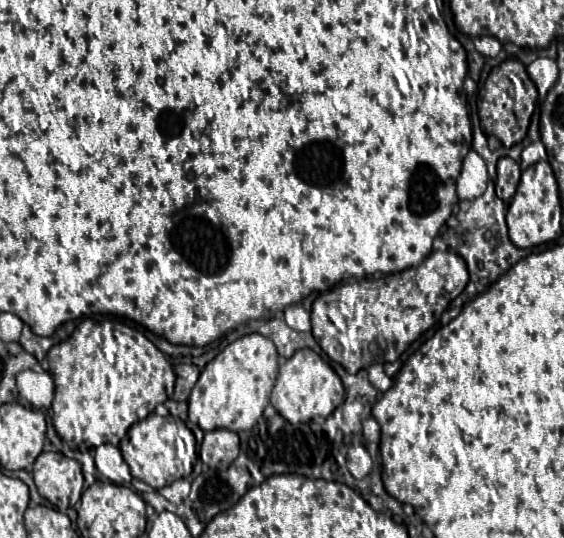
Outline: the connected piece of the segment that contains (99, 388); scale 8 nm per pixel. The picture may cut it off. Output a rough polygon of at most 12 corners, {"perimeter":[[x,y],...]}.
{"perimeter":[[85,318],[50,348],[54,428],[118,446],[174,392],[140,330]]}

